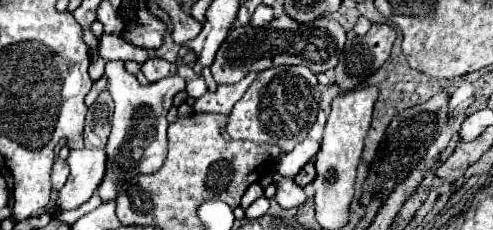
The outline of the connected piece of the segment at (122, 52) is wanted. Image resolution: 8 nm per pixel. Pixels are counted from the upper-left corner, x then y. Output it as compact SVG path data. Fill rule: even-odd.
M103 34L99 38L99 56L103 58L117 58L117 60L135 60L143 64L147 60L147 50L135 48L127 44L119 34Z

